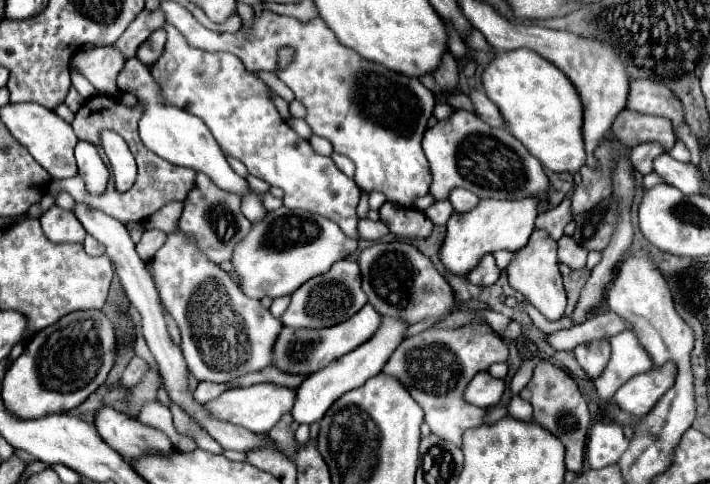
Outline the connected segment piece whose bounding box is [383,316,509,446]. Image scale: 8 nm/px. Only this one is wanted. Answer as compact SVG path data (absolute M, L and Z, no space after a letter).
M475 316L461 328L429 328L421 334L405 338L387 360L383 372L397 378L407 388L413 400L423 408L425 422L433 434L449 438L449 442L461 446L463 432L481 426L485 416L483 408L469 406L463 400L465 386L479 370L487 370L495 362L505 362L507 356L509 348L505 342L483 318Z

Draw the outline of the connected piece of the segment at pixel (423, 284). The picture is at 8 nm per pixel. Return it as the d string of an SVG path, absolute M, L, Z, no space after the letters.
M405 240L377 242L361 250L357 262L361 268L363 292L381 316L393 316L415 324L423 318L443 318L455 306L455 294L447 280L423 252Z

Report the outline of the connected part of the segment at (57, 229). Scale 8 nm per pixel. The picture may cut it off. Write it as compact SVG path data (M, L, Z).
M51 206L43 216L41 216L41 228L45 236L55 242L83 242L85 238L85 228L81 222L75 218L73 212L67 212L59 206Z

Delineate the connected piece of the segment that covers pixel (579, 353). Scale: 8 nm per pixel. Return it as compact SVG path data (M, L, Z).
M607 340L601 342L591 342L591 344L583 344L577 346L573 350L579 366L585 370L585 374L595 380L601 376L601 372L605 370L607 362L609 362L609 354L611 354L611 346Z

